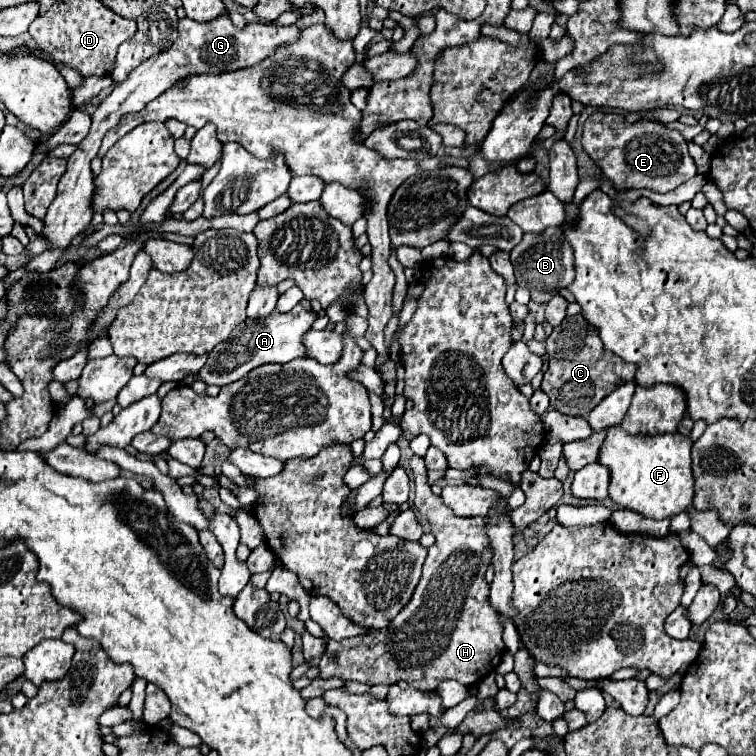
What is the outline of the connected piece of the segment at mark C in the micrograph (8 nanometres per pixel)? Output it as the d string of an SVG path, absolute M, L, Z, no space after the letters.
M582 314L566 316L562 324L556 326L546 338L546 348L550 360L540 388L548 394L550 404L568 416L580 416L588 420L590 410L596 408L614 388L624 382L632 382L638 370L634 364L628 364L618 356L608 356L596 330Z

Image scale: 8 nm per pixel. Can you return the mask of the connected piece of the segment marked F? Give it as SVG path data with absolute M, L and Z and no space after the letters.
M620 426L608 428L600 446L598 464L610 470L608 496L620 508L634 510L646 518L662 520L684 512L694 498L692 478L692 440L678 432L674 434L630 434Z

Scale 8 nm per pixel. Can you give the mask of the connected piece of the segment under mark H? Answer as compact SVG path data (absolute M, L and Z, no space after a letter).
M414 456L410 460L414 482L416 482L416 498L414 504L422 516L428 518L432 526L432 534L436 536L436 544L428 548L428 558L424 562L422 578L414 590L412 600L404 606L402 614L390 622L386 630L370 630L368 636L356 636L346 640L330 640L326 644L326 652L320 662L320 678L344 678L358 680L364 684L396 684L398 680L406 680L410 686L438 686L444 680L456 680L460 684L476 684L486 674L494 672L504 656L502 632L504 626L498 620L496 610L488 600L488 582L484 580L486 568L492 560L492 546L484 532L486 518L460 518L456 516L440 496L434 496L426 482L426 464L422 456Z

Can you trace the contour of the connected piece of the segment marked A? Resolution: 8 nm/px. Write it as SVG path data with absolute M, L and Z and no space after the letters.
M300 304L294 306L290 312L270 312L262 320L246 320L240 326L236 326L226 342L220 342L214 346L214 350L208 352L208 362L200 370L200 380L206 384L226 386L240 378L244 378L250 370L256 366L268 364L268 362L290 362L294 358L306 358L306 348L302 344L304 334L312 328L314 320L318 318L316 312L302 308Z

